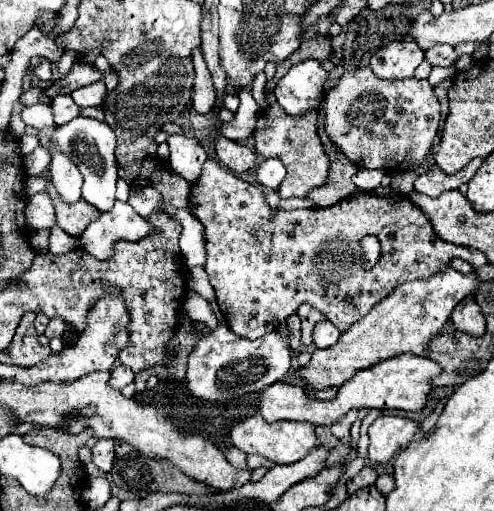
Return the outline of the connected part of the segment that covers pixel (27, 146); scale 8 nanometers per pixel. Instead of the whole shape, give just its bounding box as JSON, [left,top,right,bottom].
[19,136,39,158]

